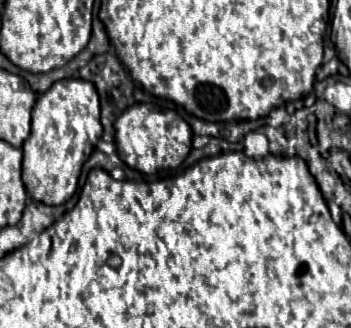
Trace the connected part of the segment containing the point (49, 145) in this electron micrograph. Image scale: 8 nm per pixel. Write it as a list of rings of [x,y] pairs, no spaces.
[[[58,80],[52,84],[52,88],[46,94],[40,94],[34,104],[32,132],[22,148],[22,182],[28,194],[48,206],[64,204],[76,192],[82,164],[96,148],[100,136],[102,124],[96,88],[84,80]]]

